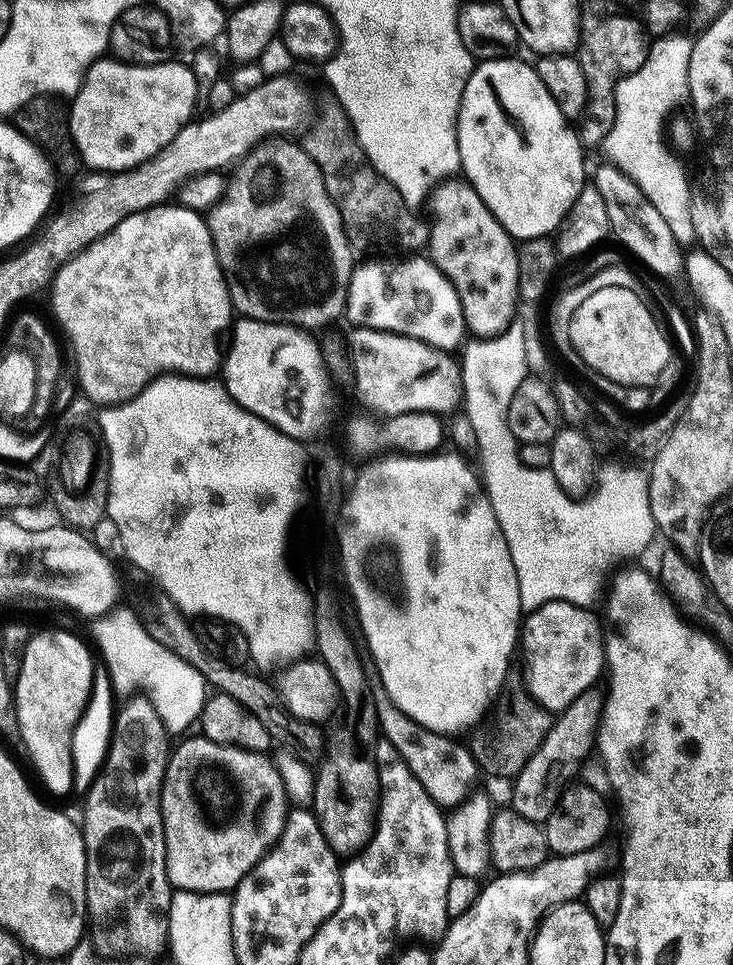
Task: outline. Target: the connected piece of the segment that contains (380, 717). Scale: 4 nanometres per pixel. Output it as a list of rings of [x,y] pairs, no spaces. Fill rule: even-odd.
[[[365,663],[366,678],[370,686],[371,696],[374,698],[377,729],[383,739],[394,746],[411,773],[422,783],[423,788],[435,804],[442,810],[453,810],[462,805],[475,791],[477,778],[480,778],[479,765],[472,756],[471,749],[458,742],[445,733],[431,731],[398,710],[393,700],[382,686],[381,675],[375,665]]]

